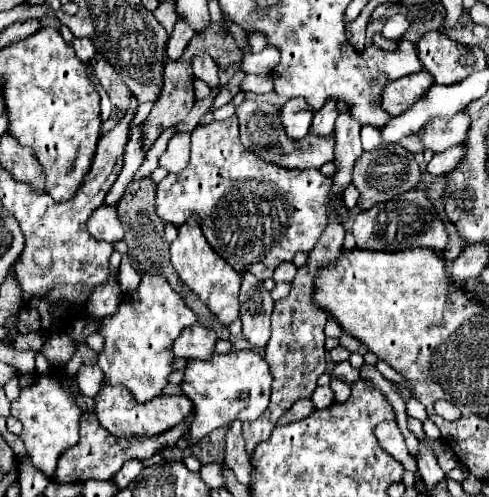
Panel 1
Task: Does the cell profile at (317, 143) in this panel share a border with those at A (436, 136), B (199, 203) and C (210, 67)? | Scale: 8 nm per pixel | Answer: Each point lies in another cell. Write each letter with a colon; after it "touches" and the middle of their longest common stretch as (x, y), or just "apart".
A: apart
B: touches (266, 160)
C: apart

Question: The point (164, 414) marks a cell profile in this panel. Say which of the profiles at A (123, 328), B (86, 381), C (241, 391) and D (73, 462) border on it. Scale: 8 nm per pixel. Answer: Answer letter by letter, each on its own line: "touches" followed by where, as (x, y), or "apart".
A: touches (131, 392)
B: touches (98, 390)
C: touches (191, 402)
D: touches (135, 435)

